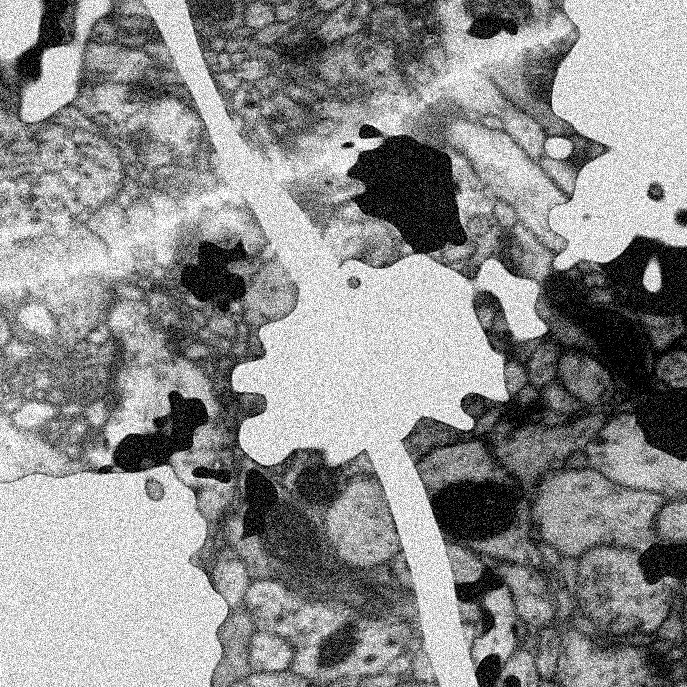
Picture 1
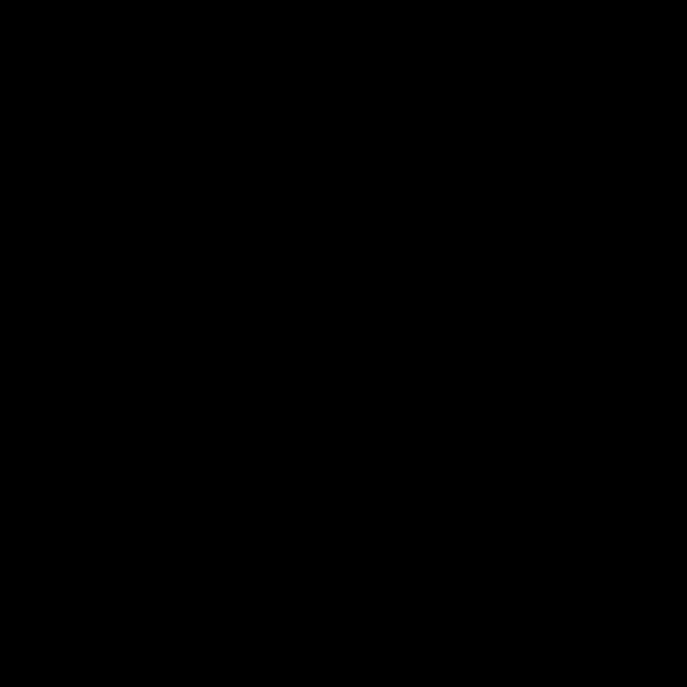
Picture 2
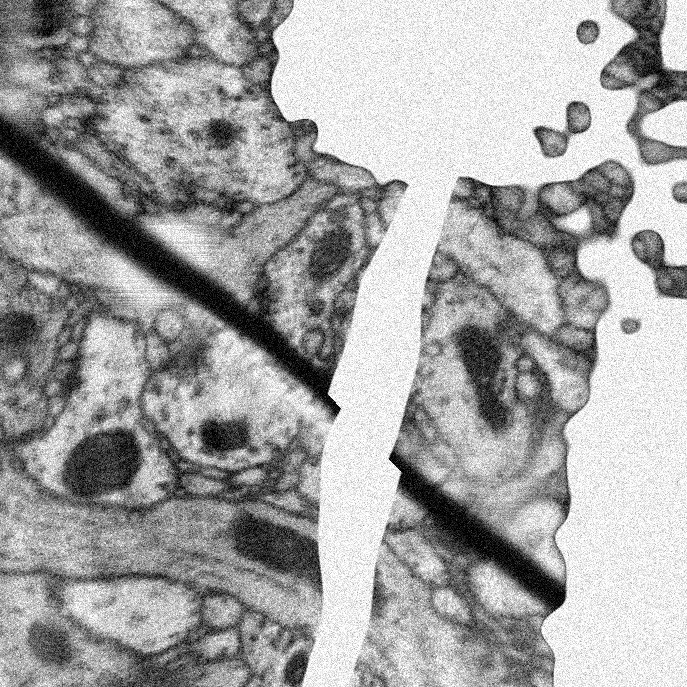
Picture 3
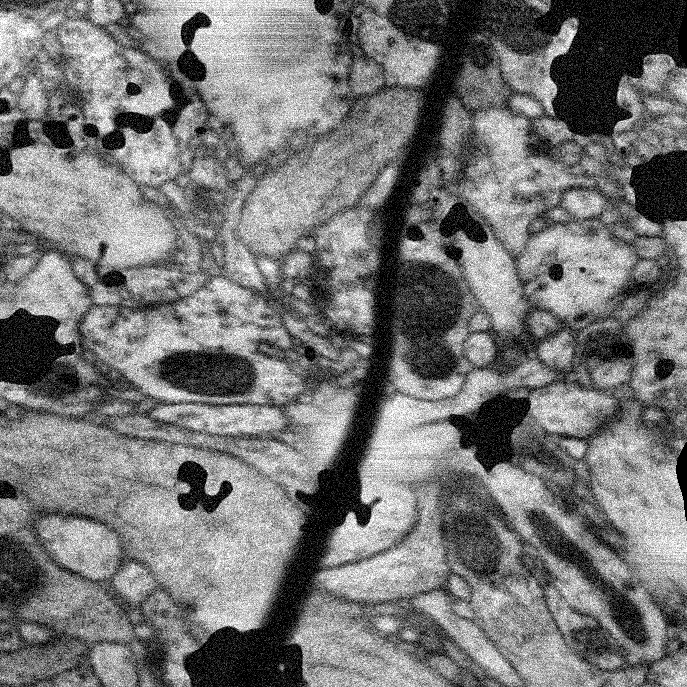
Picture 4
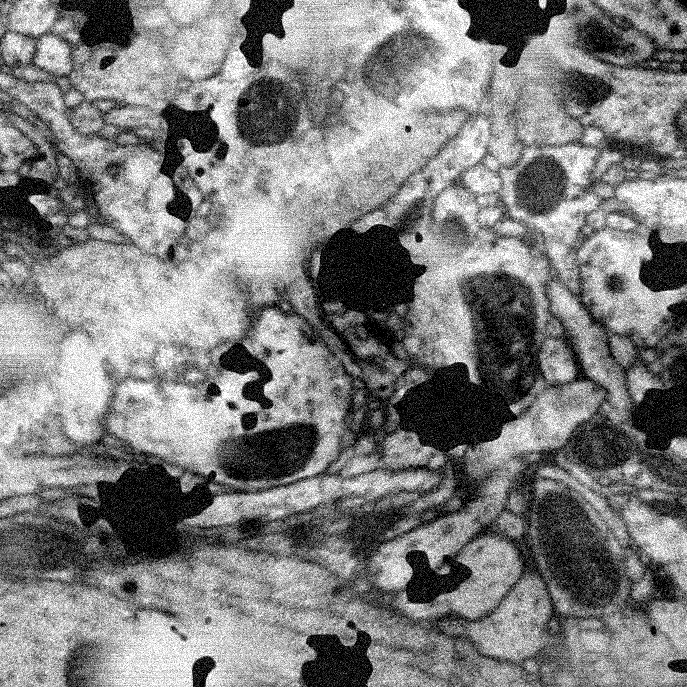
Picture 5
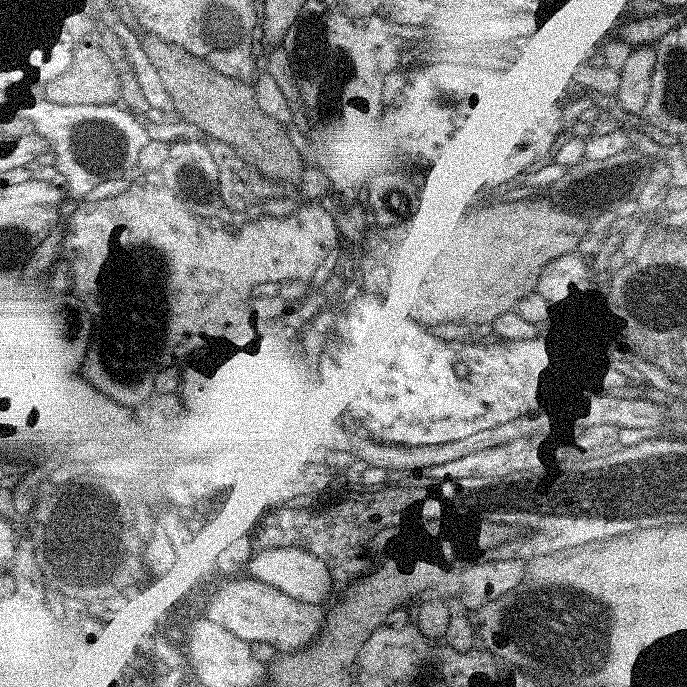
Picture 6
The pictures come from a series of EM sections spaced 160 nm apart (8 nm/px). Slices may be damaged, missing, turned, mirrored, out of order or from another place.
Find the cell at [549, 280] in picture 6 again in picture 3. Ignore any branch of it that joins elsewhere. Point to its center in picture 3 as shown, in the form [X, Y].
[98, 449]

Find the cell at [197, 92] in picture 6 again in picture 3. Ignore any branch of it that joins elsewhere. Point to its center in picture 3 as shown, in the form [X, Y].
[227, 279]

